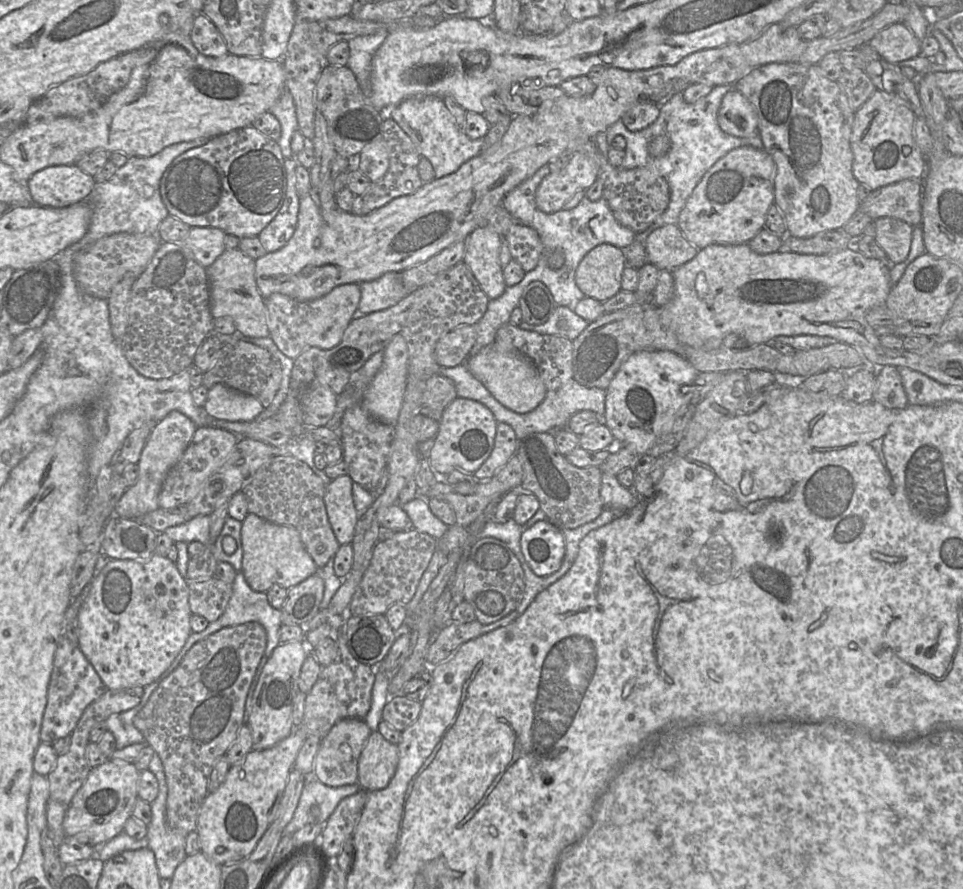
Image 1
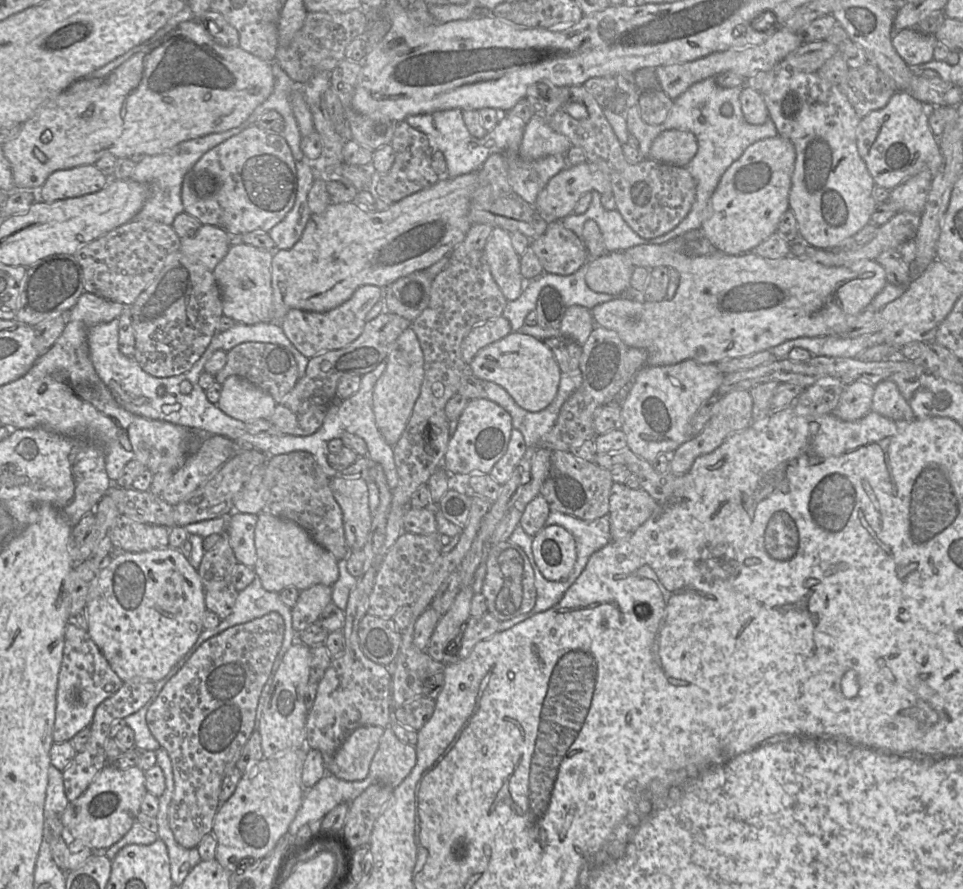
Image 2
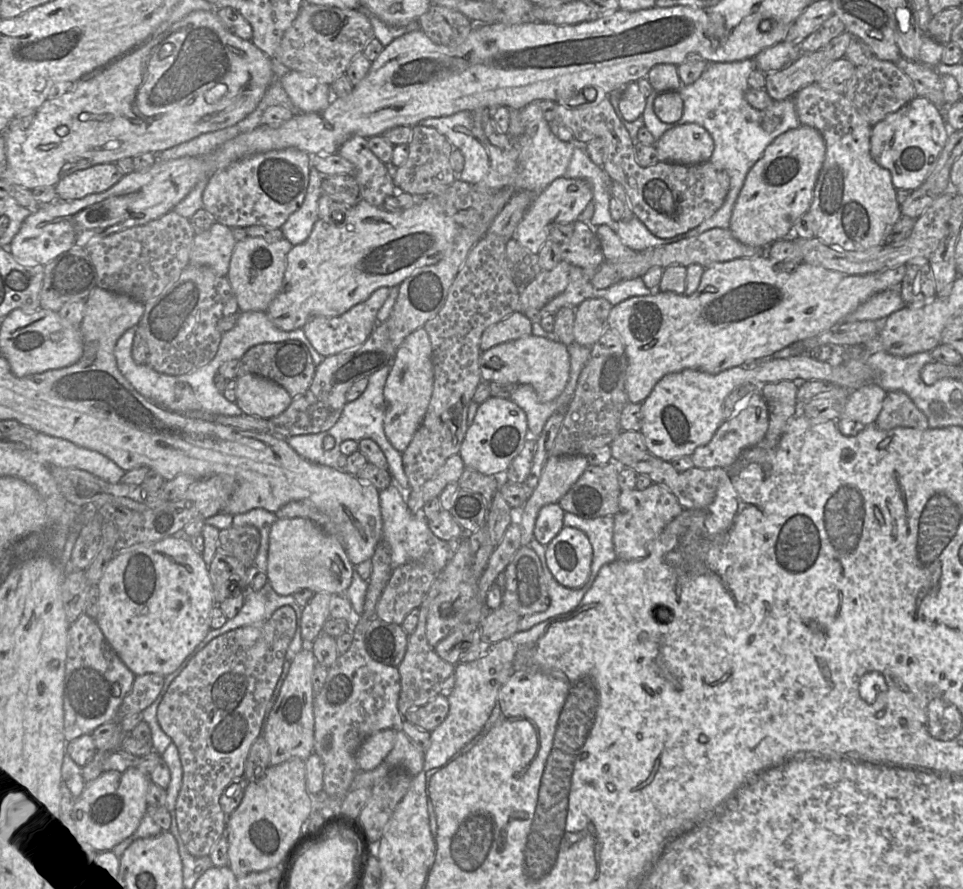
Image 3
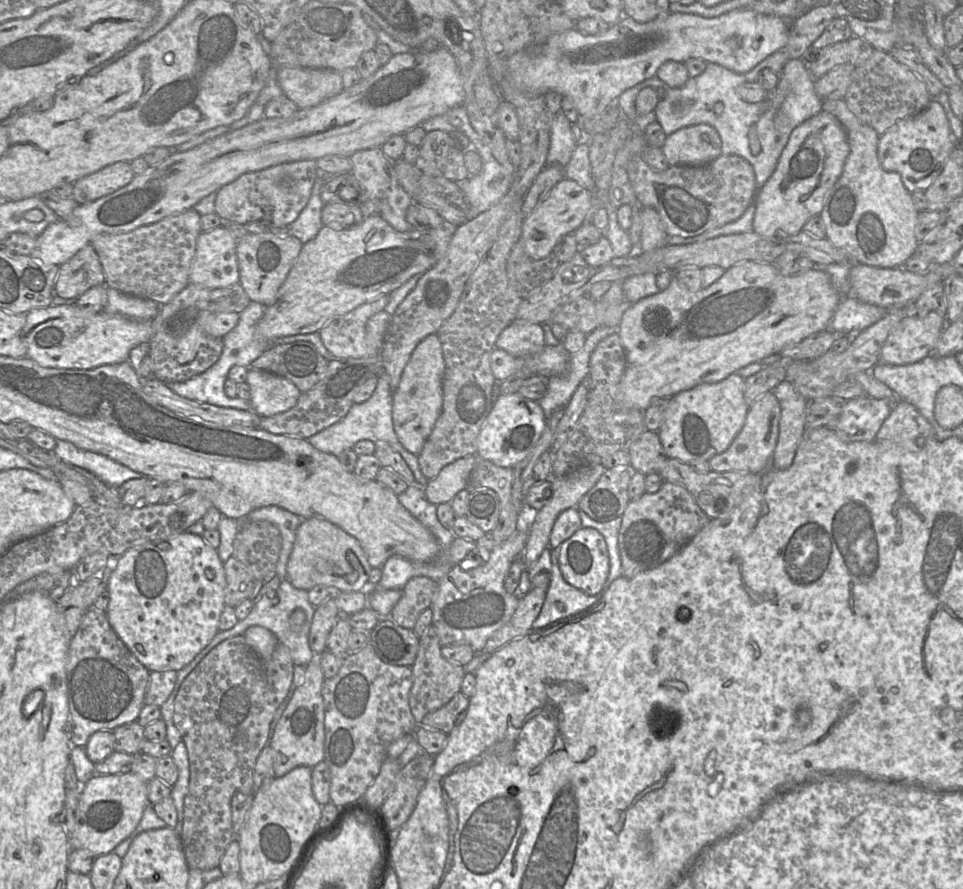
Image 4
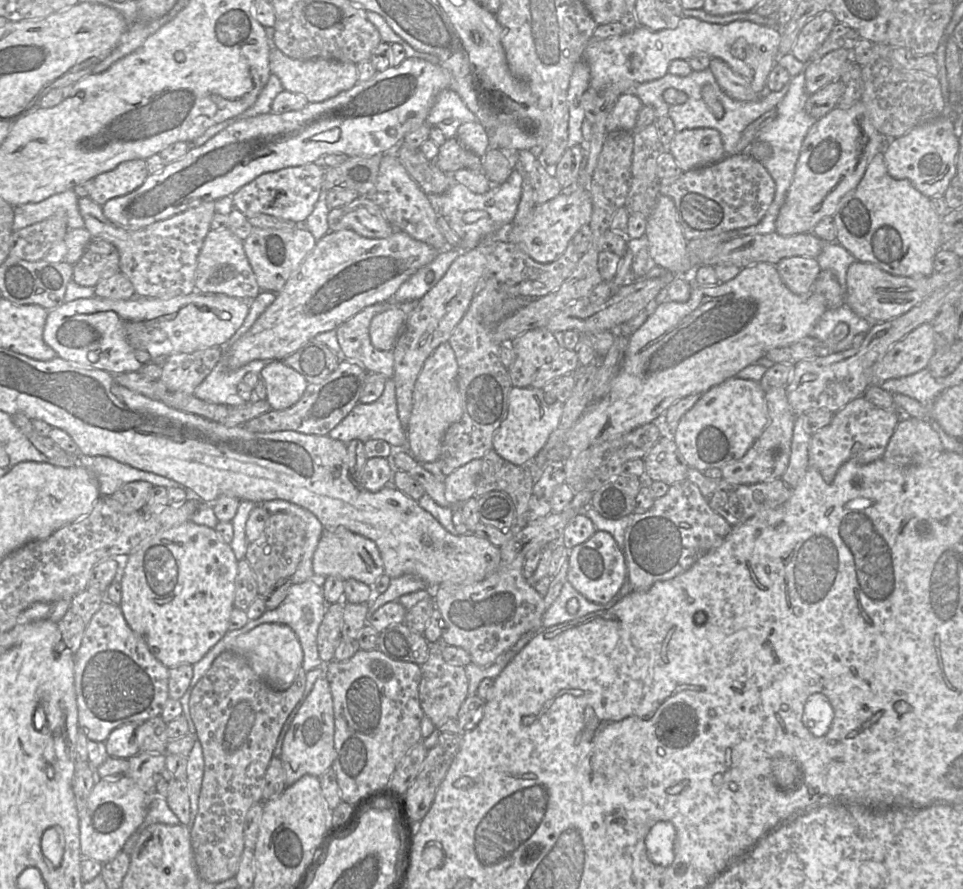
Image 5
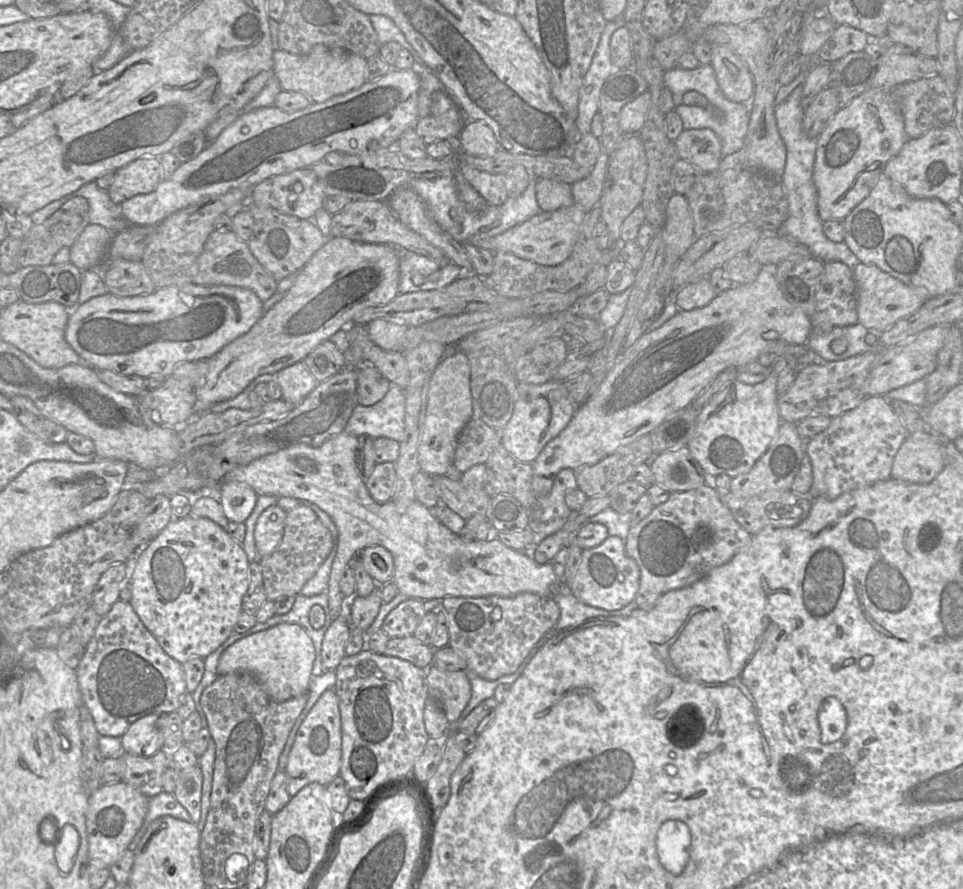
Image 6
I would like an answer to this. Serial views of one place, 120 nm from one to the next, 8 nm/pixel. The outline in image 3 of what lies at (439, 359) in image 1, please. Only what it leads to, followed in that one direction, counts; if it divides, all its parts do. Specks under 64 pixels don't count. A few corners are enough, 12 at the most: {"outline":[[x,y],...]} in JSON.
{"outline":[[514,312],[481,336],[482,352],[532,334],[532,321]]}

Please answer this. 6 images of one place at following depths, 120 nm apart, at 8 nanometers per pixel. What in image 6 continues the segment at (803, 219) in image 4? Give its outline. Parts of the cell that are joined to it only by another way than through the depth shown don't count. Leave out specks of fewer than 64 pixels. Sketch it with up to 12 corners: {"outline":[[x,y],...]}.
{"outline":[[870,88],[817,138],[823,222],[844,220],[910,139]]}

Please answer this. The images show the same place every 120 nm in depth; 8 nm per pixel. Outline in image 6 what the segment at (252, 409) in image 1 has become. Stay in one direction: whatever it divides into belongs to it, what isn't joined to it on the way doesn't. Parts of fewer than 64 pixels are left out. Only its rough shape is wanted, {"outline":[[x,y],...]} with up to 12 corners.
{"outline":[[302,361],[276,372],[295,406],[319,384]]}

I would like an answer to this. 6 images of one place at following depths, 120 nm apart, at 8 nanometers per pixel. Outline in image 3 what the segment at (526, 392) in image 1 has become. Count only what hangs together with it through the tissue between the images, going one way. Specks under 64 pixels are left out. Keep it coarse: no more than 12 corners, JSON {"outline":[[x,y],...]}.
{"outline":[[536,335],[480,355],[482,382],[530,385],[556,399],[566,345]]}

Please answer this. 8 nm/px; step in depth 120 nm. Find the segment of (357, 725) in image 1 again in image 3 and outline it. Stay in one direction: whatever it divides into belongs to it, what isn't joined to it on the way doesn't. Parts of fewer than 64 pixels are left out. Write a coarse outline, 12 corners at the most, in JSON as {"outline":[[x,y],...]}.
{"outline":[[396,731],[367,737],[355,758],[360,772],[377,768],[392,750]]}

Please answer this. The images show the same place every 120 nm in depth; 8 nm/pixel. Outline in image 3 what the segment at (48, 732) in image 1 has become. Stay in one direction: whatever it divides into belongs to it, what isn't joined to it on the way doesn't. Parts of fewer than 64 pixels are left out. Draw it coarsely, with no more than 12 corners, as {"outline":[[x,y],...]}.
{"outline":[[95,619],[70,624],[67,743],[116,721],[136,676]]}

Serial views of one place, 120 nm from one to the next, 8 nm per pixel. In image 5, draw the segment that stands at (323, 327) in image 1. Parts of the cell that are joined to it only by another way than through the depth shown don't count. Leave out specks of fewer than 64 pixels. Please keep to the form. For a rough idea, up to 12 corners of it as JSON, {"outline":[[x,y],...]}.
{"outline":[[368,306],[335,329],[343,358],[393,377],[393,353],[373,346]]}

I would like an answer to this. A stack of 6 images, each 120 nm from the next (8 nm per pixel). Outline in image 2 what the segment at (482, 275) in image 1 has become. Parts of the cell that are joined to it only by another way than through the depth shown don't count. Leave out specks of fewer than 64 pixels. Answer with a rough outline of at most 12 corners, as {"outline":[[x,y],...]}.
{"outline":[[494,228],[482,251],[505,298],[529,281],[510,233]]}

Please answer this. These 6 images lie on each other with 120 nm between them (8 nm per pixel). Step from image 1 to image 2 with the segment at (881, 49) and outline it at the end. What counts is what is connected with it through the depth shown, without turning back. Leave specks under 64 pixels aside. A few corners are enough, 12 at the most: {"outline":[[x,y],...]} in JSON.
{"outline":[[896,31],[892,44],[909,66],[934,60],[933,35]]}

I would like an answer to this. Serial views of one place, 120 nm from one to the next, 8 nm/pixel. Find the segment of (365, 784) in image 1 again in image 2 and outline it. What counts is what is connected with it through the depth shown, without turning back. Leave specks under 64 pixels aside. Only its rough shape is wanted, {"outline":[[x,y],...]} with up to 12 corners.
{"outline":[[384,728],[370,764],[373,783],[397,787],[417,761],[415,746]]}

